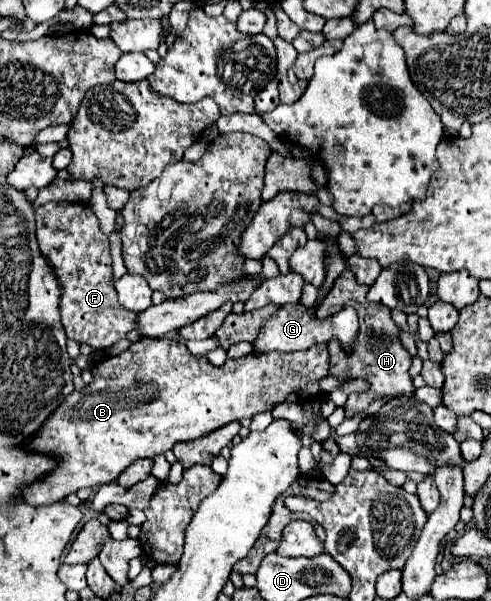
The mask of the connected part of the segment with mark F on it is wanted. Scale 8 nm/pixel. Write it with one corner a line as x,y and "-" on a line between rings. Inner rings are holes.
47,203
37,209
37,241
41,251
53,263
59,285
63,287
61,297
61,323
69,339
77,343
87,343
93,349
109,349
119,339
123,339
129,331
135,329
137,315
119,307
117,291
113,287
113,269
109,255
109,239
101,233
99,221
89,205
83,203

